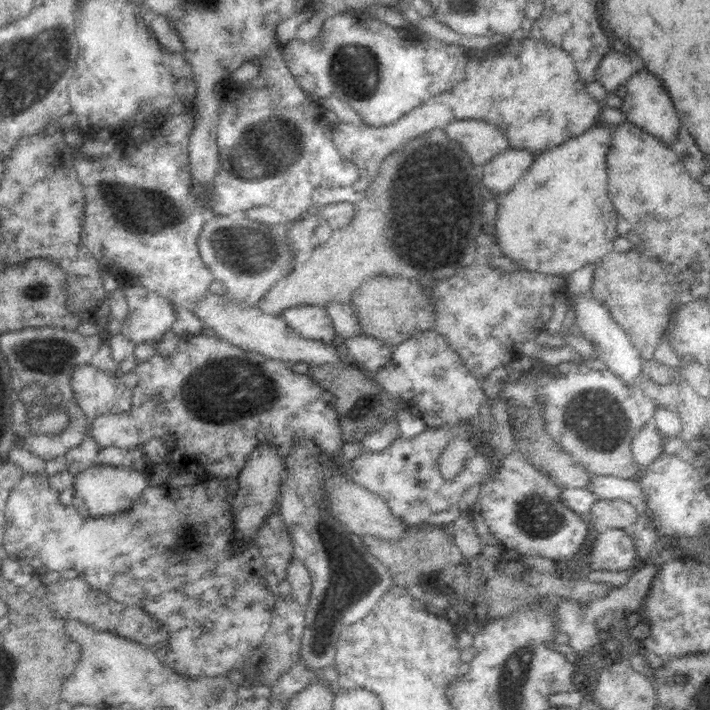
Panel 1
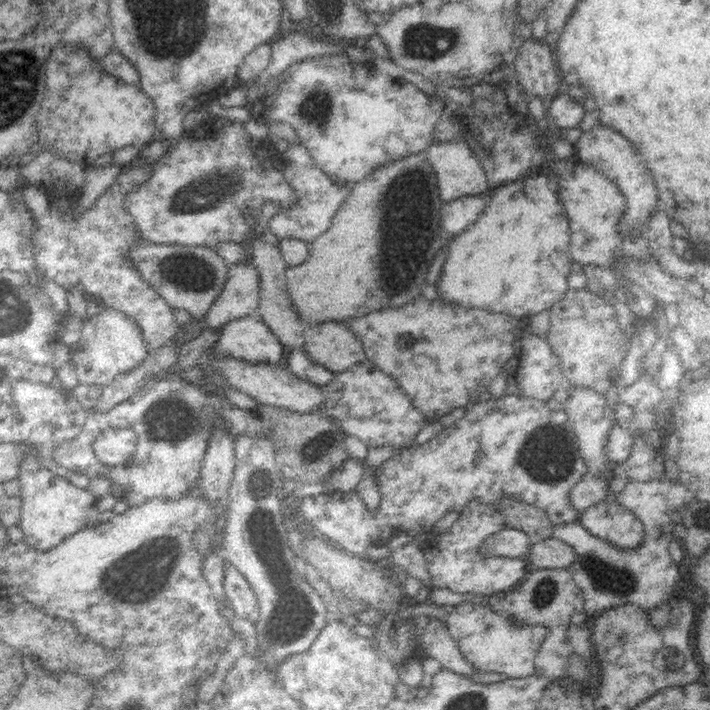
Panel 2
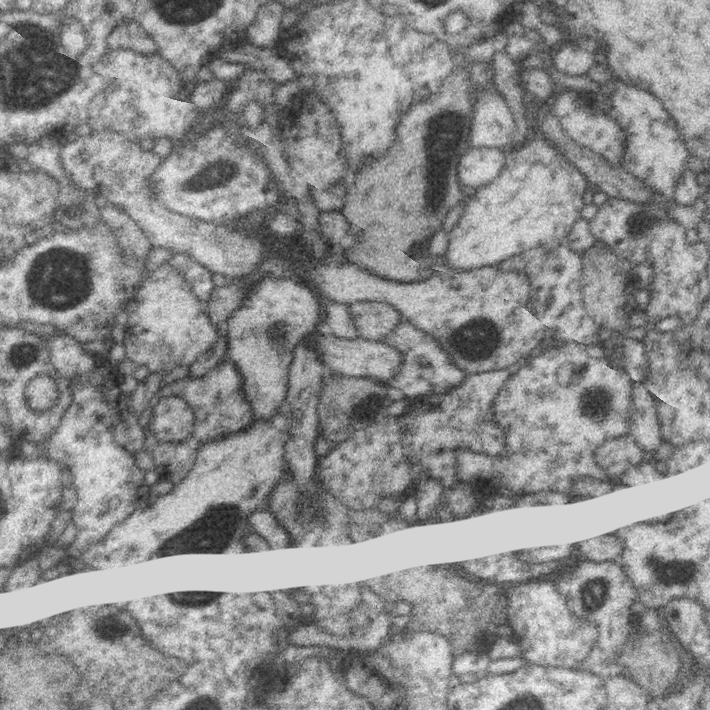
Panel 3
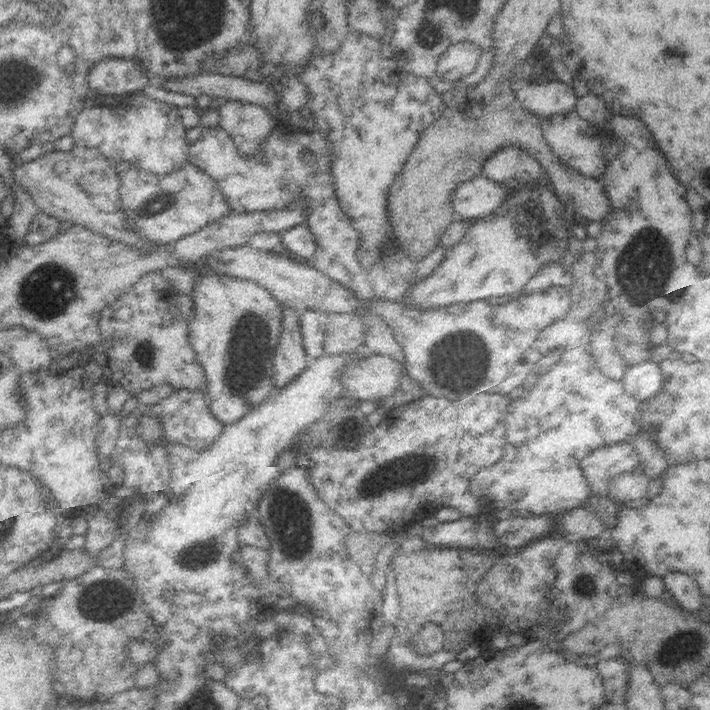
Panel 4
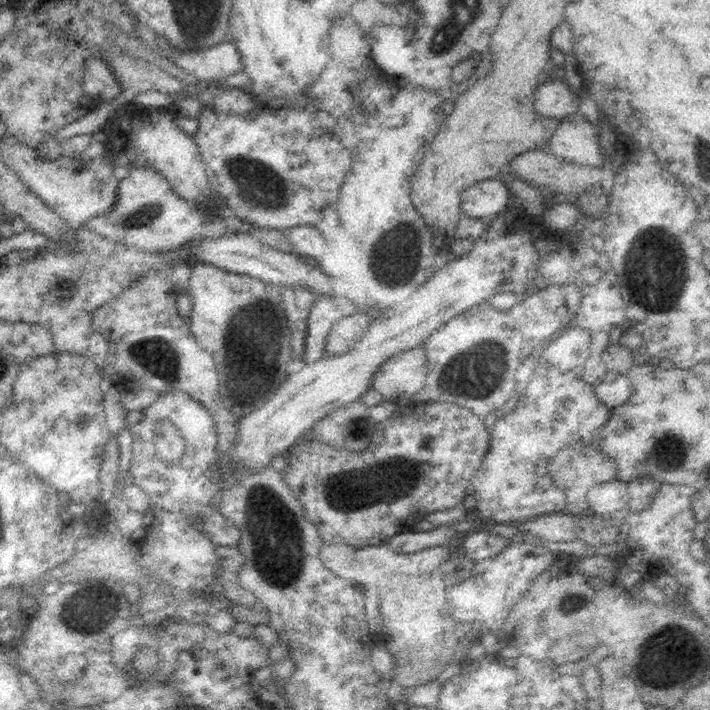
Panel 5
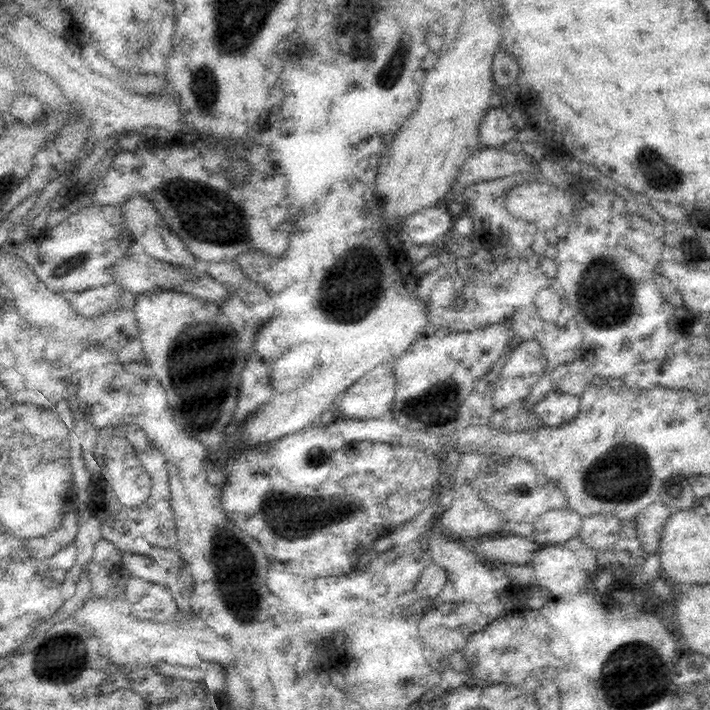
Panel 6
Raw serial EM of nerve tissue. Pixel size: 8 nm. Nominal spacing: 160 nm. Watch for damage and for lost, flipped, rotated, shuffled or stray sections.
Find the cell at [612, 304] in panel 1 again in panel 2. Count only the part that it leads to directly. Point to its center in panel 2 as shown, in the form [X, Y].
[583, 330]

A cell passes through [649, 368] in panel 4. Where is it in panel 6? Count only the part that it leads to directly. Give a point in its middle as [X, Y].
[557, 409]

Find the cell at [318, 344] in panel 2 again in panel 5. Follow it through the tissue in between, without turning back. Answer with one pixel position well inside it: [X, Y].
[344, 336]

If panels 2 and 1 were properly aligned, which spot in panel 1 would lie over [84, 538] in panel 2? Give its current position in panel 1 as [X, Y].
[131, 515]

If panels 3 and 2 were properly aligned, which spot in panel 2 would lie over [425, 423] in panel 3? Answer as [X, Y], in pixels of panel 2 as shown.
[373, 473]

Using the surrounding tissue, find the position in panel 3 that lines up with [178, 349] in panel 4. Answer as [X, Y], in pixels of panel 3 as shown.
[200, 338]

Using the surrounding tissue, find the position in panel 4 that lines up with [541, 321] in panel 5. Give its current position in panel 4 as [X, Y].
[528, 325]

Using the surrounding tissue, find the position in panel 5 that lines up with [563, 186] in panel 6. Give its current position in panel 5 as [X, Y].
[610, 168]

